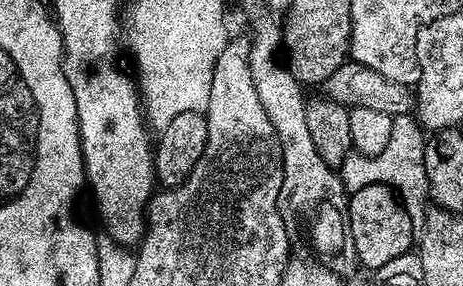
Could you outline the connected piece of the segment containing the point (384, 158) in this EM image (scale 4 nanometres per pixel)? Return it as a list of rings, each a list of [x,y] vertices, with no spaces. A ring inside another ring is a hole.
[[[398,114],[393,120],[391,140],[387,140],[387,148],[383,148],[383,152],[375,156],[350,152],[339,167],[341,182],[345,185],[346,191],[352,192],[359,188],[367,188],[367,184],[380,182],[396,191],[407,216],[411,216],[411,228],[417,236],[423,232],[425,211],[430,201],[427,172],[423,164],[426,141],[422,127],[409,114]]]

